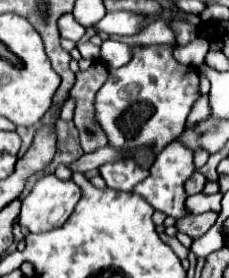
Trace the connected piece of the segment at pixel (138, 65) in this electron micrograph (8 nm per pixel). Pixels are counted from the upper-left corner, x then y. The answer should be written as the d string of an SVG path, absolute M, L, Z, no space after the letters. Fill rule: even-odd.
M185 20L171 22L169 26L175 32L175 44L131 46L131 60L121 68L113 68L97 92L97 122L109 134L109 144L119 150L133 152L137 146L147 144L161 152L185 130L185 120L199 98L199 70L177 62L173 56L175 48L197 38L197 28Z

